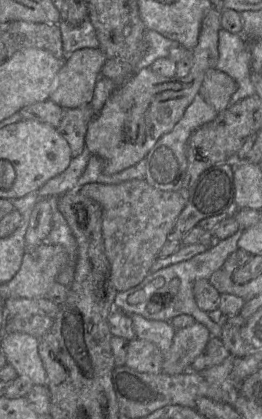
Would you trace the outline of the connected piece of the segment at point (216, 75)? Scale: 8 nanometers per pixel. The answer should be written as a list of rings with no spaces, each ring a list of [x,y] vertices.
[[[212,68],[205,73],[199,94],[219,113],[230,105],[236,90],[237,83],[232,77],[217,68]]]

